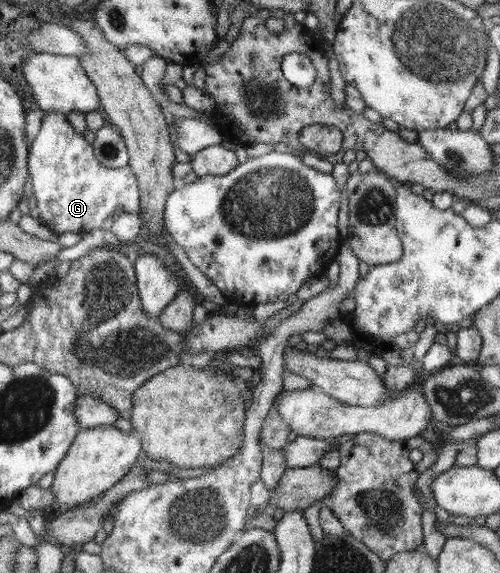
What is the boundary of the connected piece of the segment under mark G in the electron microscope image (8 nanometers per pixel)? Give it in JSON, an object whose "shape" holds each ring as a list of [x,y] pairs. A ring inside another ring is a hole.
{"shape":[[[45,112],[41,120],[40,131],[29,147],[28,169],[33,187],[33,195],[37,199],[38,220],[57,234],[71,232],[82,236],[91,230],[101,229],[105,220],[119,213],[139,214],[140,194],[137,177],[128,165],[123,168],[103,166],[94,155],[92,144],[85,140],[83,134],[75,132],[67,122],[64,114]]]}

